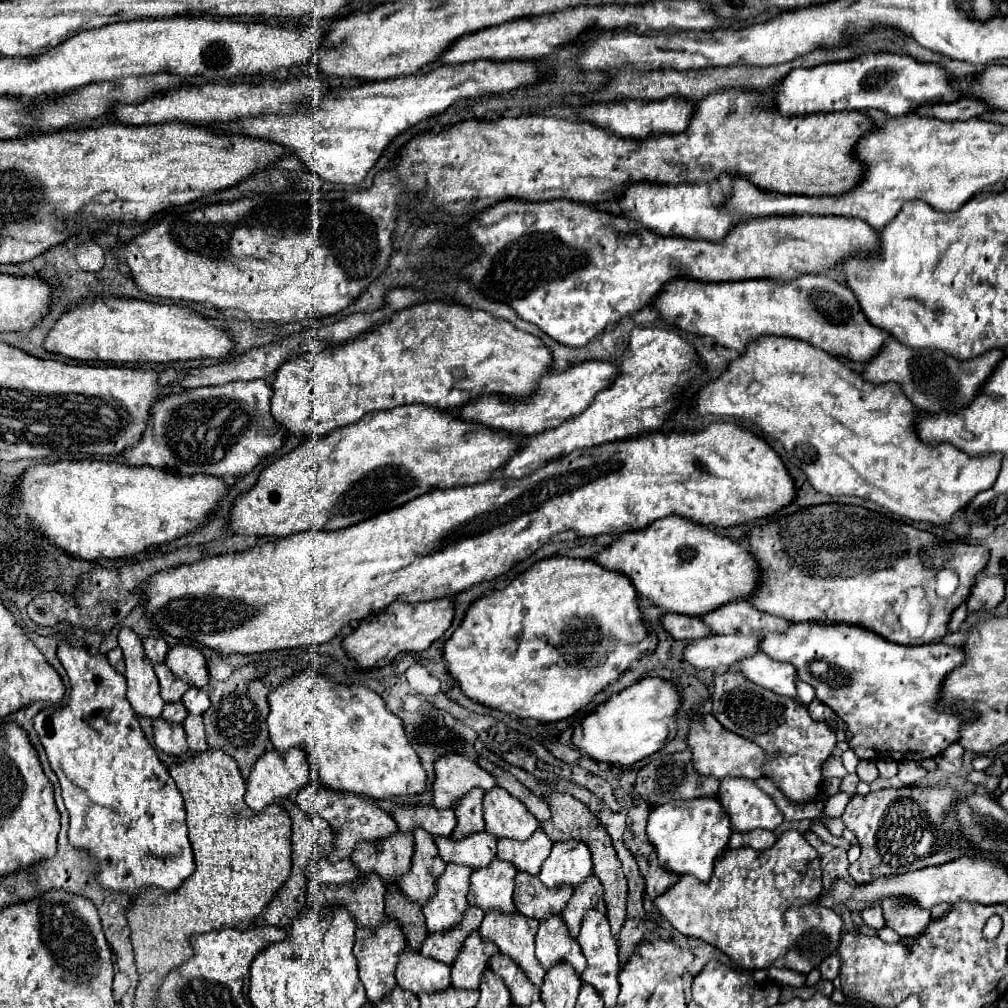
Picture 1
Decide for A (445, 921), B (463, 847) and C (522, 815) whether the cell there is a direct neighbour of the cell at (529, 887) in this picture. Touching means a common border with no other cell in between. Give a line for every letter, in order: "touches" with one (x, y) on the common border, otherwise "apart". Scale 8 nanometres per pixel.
A: apart
B: apart
C: apart

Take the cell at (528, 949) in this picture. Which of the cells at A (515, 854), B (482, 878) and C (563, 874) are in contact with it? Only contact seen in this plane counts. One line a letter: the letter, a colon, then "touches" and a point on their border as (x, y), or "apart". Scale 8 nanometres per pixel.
A: apart
B: touches (500, 910)
C: apart

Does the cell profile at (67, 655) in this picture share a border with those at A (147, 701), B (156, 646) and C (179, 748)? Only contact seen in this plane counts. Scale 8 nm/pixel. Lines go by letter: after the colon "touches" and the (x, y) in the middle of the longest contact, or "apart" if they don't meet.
A: touches (126, 697)
B: apart
C: touches (156, 748)

